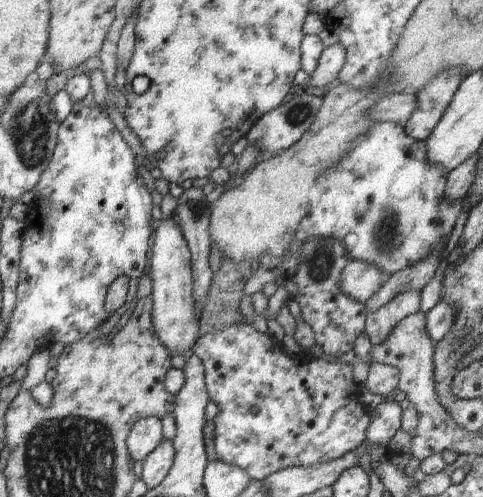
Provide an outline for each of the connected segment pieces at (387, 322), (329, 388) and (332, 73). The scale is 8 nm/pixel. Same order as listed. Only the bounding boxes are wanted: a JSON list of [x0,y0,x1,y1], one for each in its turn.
[[364,290,420,345],[192,322,371,481],[310,43,346,88]]

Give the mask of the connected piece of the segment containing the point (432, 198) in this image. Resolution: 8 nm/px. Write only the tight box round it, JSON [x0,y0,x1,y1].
[275,121,462,278]

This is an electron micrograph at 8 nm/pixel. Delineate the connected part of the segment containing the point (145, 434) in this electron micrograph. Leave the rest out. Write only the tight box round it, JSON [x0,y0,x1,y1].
[126,416,162,461]

